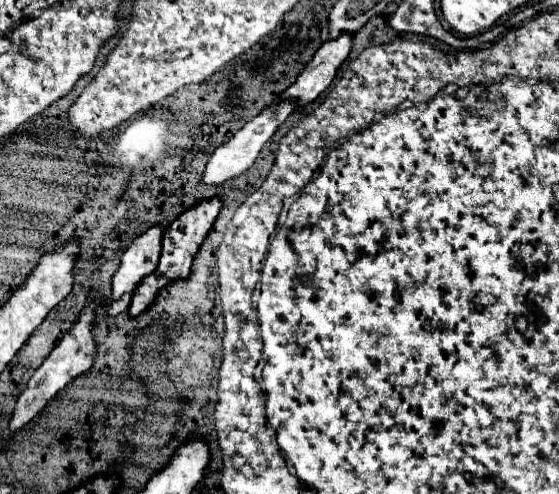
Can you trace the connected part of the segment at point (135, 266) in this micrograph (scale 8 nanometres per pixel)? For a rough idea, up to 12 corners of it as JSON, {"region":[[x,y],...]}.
{"region":[[165,224],[139,234],[113,276],[111,316],[129,308],[157,268]]}

